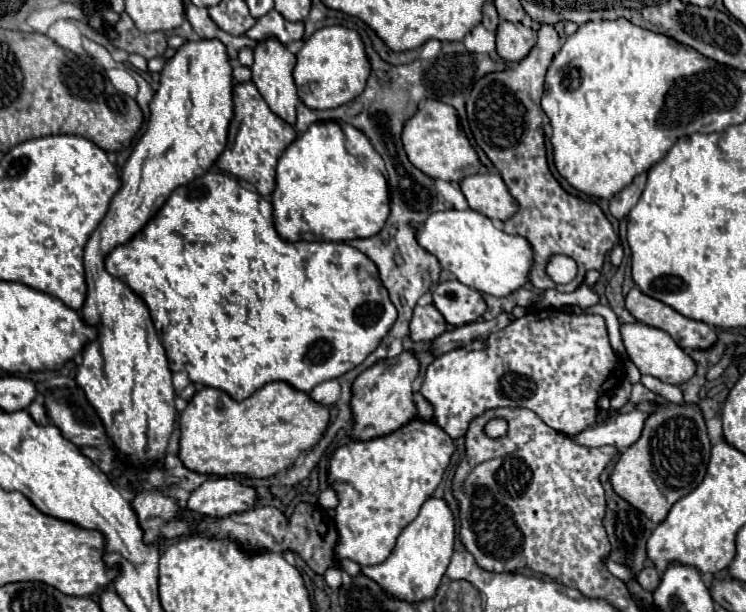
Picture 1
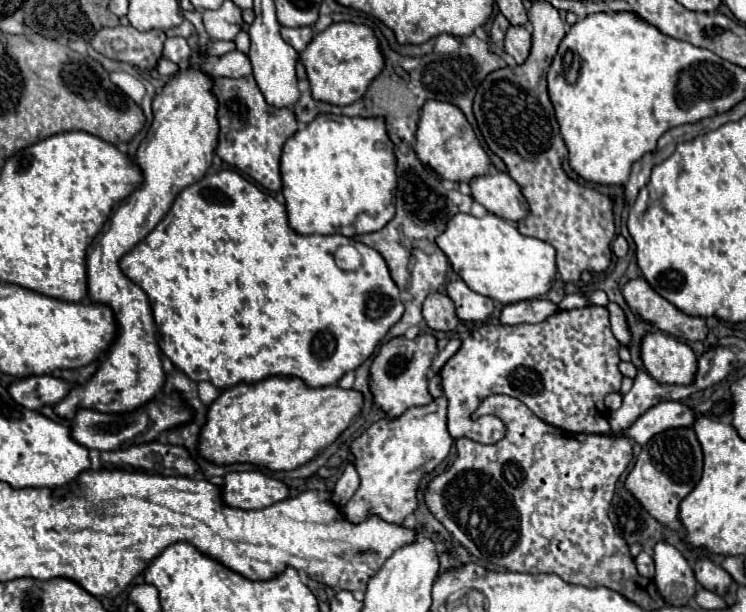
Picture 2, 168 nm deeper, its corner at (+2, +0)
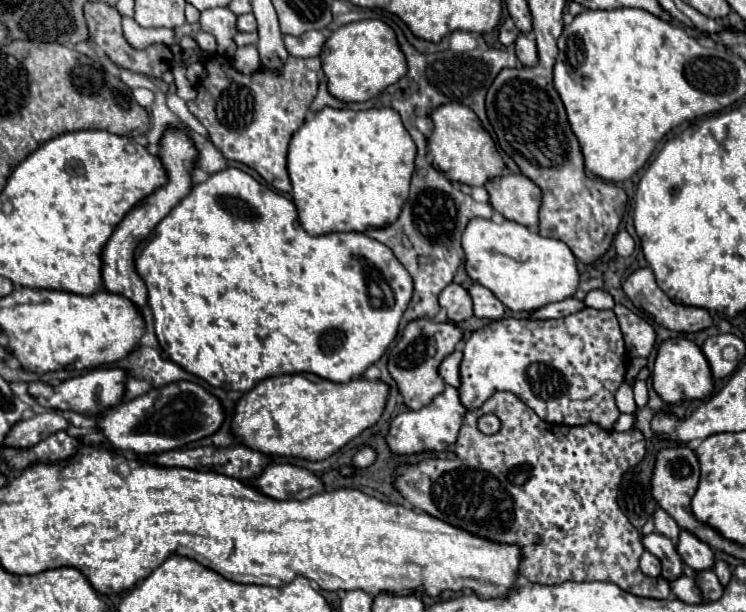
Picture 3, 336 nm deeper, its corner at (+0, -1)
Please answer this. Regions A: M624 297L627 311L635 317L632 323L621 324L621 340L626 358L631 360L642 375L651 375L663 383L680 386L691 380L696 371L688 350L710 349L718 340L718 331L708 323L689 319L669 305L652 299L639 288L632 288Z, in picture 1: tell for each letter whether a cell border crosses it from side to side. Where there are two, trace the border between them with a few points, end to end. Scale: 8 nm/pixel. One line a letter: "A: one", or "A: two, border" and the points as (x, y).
A: two, border (635, 320), (664, 330), (680, 348), (686, 351)

